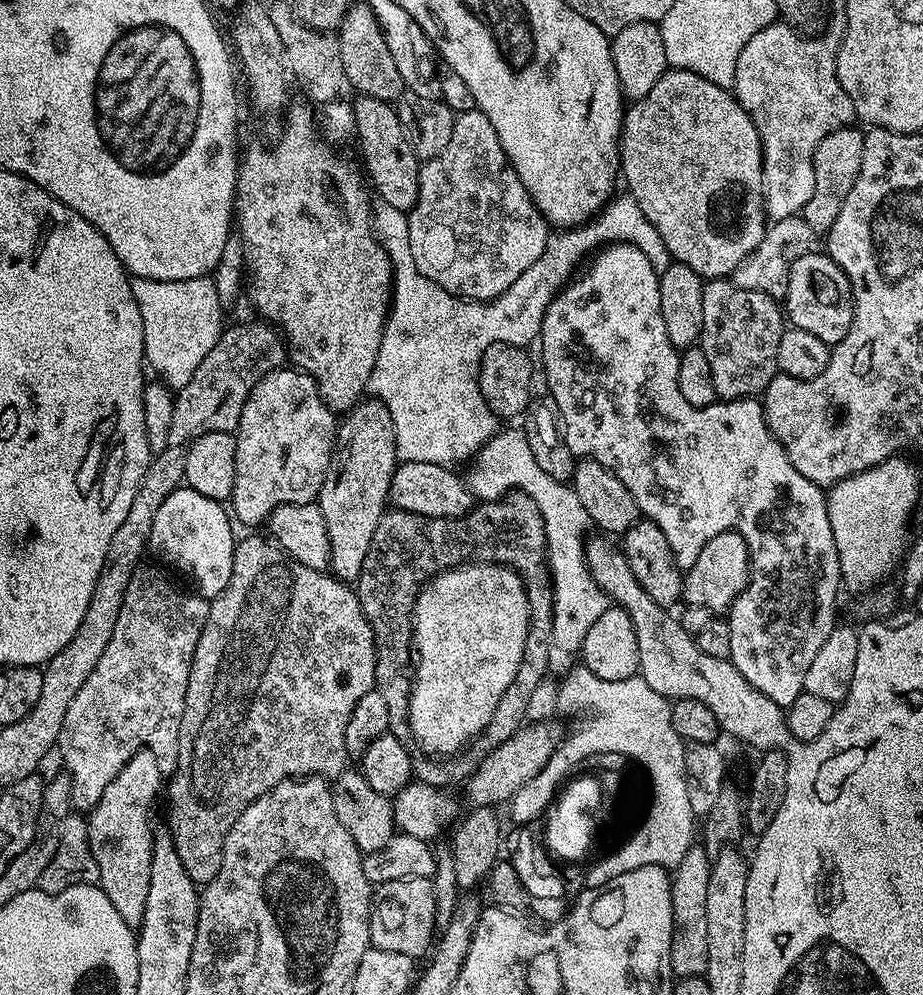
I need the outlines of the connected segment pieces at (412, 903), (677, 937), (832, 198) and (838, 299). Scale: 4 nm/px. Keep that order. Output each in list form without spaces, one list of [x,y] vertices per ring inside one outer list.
[[[426,877],[398,878],[397,881],[375,885],[370,910],[371,947],[378,950],[394,950],[394,954],[406,954],[419,958],[424,951],[427,953],[433,947],[437,932],[431,879]]]
[[[694,846],[680,856],[672,877],[672,941],[670,942],[670,966],[676,978],[703,976],[708,960],[709,944],[706,934],[706,886],[710,886],[712,860],[702,846]]]
[[[856,126],[839,128],[812,151],[812,177],[814,178],[814,194],[810,194],[810,202],[806,202],[803,210],[804,221],[812,227],[813,233],[826,234],[832,229],[832,223],[838,219],[838,210],[842,210],[842,202],[850,195],[854,182],[858,182],[858,170],[862,170],[862,150],[864,149],[864,132]]]
[[[823,251],[807,252],[794,266],[790,266],[790,278],[786,294],[782,297],[782,308],[791,327],[801,328],[829,346],[835,346],[846,338],[852,321],[852,287],[846,274]]]

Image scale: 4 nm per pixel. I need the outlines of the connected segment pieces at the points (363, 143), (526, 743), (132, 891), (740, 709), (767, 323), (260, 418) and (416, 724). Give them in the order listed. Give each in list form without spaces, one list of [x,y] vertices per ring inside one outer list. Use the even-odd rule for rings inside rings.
[[[357,95],[355,99],[352,104],[352,113],[356,123],[354,134],[358,140],[360,138],[360,152],[364,155],[365,169],[363,168],[363,171],[375,195],[377,192],[383,203],[408,212],[415,208],[418,202],[422,162],[414,154],[414,146],[410,146],[410,138],[406,138],[406,130],[402,130],[402,122],[398,122],[396,109],[389,101],[362,95]]]
[[[534,722],[523,725],[510,738],[484,756],[477,768],[465,781],[467,798],[475,807],[493,807],[500,802],[511,801],[513,793],[532,783],[535,774],[545,768],[553,756],[557,741],[548,722]]]
[[[142,750],[118,770],[118,778],[106,786],[102,798],[87,813],[88,837],[94,862],[98,862],[100,883],[98,887],[114,902],[114,910],[122,914],[122,922],[132,929],[139,929],[146,914],[146,894],[150,894],[150,862],[154,827],[148,817],[148,807],[156,800],[162,777],[158,770],[158,758]]]
[[[600,534],[594,536],[587,541],[584,549],[588,569],[596,585],[610,597],[611,603],[625,608],[630,614],[630,622],[634,622],[634,634],[638,634],[638,675],[646,681],[650,690],[673,701],[702,702],[702,706],[707,706],[714,718],[718,718],[721,729],[727,735],[729,732],[734,739],[752,748],[779,750],[786,746],[792,734],[788,729],[785,709],[770,702],[762,690],[754,690],[754,686],[750,686],[750,682],[738,674],[731,660],[702,654],[691,634],[682,630],[679,619],[673,613],[671,616],[668,613],[671,611],[665,605],[654,602],[654,598],[650,598],[650,594],[638,586],[638,578],[634,578],[623,551],[608,541],[611,539]]]
[[[728,278],[705,283],[702,294],[702,334],[698,347],[710,361],[714,390],[721,401],[747,400],[764,393],[766,386],[770,386],[770,382],[778,374],[778,342],[782,342],[785,327],[785,313],[773,297],[758,290],[742,290],[742,286],[734,286]]]
[[[295,366],[276,368],[254,386],[234,433],[236,437],[236,473],[230,512],[244,524],[263,525],[272,511],[287,504],[311,504],[319,497],[326,470],[332,461],[332,450],[338,427],[337,413],[322,398],[314,378]]]
[[[461,564],[458,568],[448,568],[433,576],[420,593],[416,595],[416,604],[412,607],[412,638],[414,649],[414,679],[412,693],[408,695],[408,725],[412,731],[413,741],[421,744],[428,752],[436,756],[452,756],[455,752],[463,753],[472,741],[484,731],[490,722],[502,694],[506,694],[506,686],[514,682],[514,674],[518,674],[518,666],[522,662],[522,654],[526,650],[526,634],[528,633],[528,595],[520,575],[505,564]]]

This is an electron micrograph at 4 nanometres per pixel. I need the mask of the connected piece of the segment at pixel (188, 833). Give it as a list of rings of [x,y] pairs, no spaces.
[[[248,536],[245,540],[241,539],[234,550],[234,566],[230,570],[230,582],[226,586],[226,590],[222,590],[222,594],[218,594],[216,599],[208,605],[208,617],[206,618],[206,626],[202,630],[202,638],[198,638],[198,646],[194,650],[194,662],[190,666],[190,682],[186,686],[186,706],[182,710],[182,726],[178,734],[178,762],[176,763],[176,771],[170,777],[172,785],[168,788],[168,824],[167,827],[172,833],[172,841],[178,850],[178,858],[182,860],[182,867],[186,870],[186,874],[190,874],[190,878],[197,886],[209,884],[218,874],[218,870],[222,870],[222,850],[226,842],[226,834],[230,834],[230,826],[234,826],[234,822],[238,822],[238,814],[242,814],[242,810],[246,810],[246,806],[250,806],[262,794],[269,792],[274,786],[278,786],[278,782],[283,780],[294,780],[301,776],[322,776],[325,778],[335,778],[339,772],[345,771],[346,762],[349,763],[350,757],[346,750],[346,722],[350,722],[350,714],[354,714],[354,706],[358,706],[358,698],[362,698],[362,694],[373,691],[376,687],[376,675],[374,674],[374,666],[376,665],[376,639],[370,630],[370,622],[366,622],[366,614],[362,614],[362,606],[358,602],[355,591],[351,587],[346,586],[345,581],[337,580],[335,576],[327,571],[319,572],[313,568],[302,566],[302,562],[298,562],[294,557],[289,556],[279,544],[271,539],[263,540],[260,536]]]

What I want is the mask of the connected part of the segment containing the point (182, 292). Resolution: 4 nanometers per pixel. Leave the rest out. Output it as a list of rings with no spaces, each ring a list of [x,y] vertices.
[[[137,276],[132,280],[132,293],[134,302],[138,302],[138,314],[142,314],[147,367],[160,372],[159,379],[173,390],[186,386],[194,378],[202,358],[214,350],[214,342],[218,342],[226,324],[213,277],[151,280]]]

